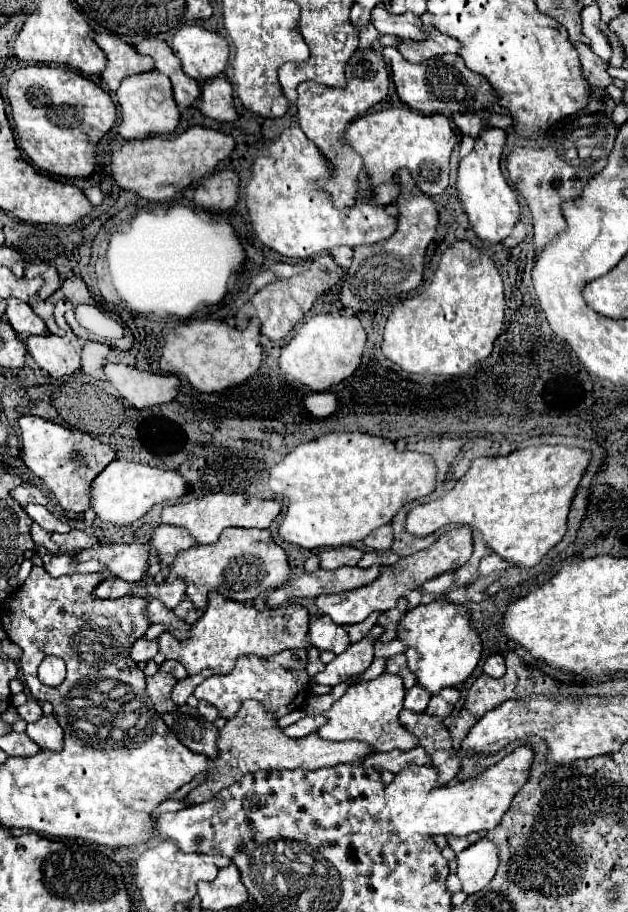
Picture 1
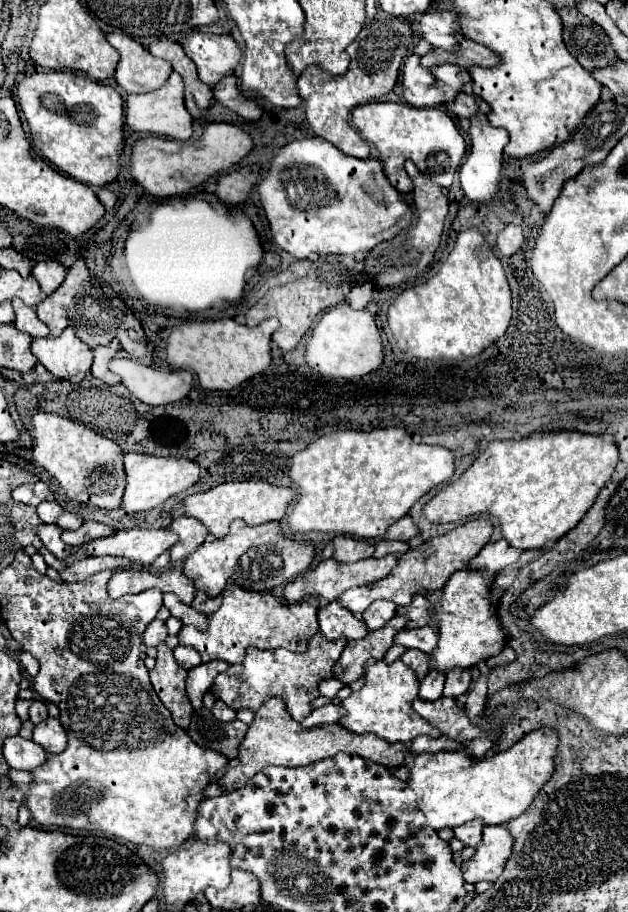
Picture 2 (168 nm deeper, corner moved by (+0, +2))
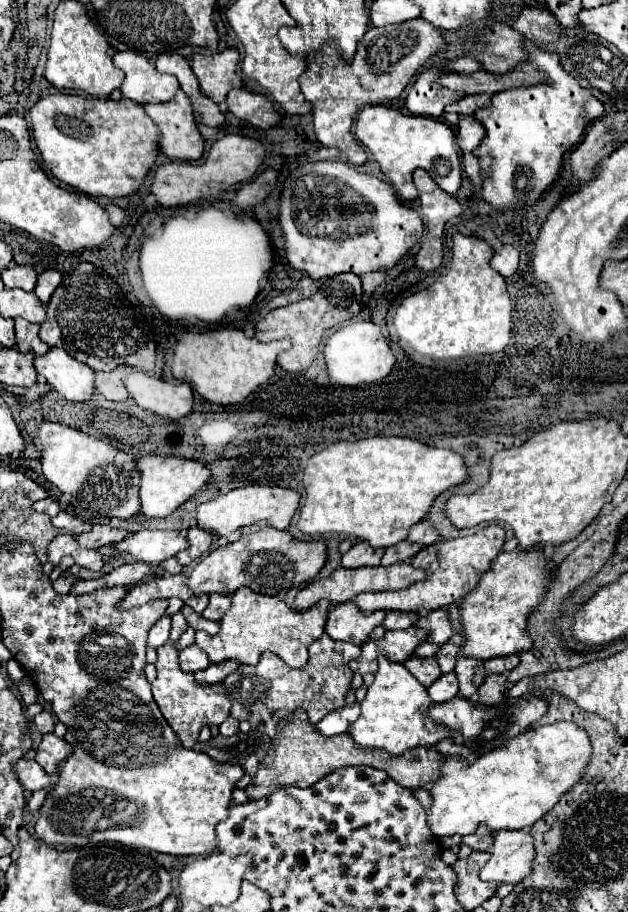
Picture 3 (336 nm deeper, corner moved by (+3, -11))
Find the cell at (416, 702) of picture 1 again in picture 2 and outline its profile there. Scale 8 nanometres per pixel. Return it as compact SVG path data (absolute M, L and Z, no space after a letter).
M430 671L422 681L420 681L420 691L418 697L424 701L436 701L442 697L442 687L444 687L444 679L442 673Z

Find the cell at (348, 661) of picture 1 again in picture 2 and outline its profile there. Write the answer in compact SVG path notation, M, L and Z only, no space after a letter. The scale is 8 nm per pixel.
M396 615L394 619L390 619L386 623L386 627L368 633L364 639L358 641L350 641L340 659L338 665L334 665L334 679L342 681L342 683L352 683L358 677L362 677L364 673L364 665L370 659L382 659L384 653L392 647L392 639L398 631L402 631L402 625L406 625L406 617Z

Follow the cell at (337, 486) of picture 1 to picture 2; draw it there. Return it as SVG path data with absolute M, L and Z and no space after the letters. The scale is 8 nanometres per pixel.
M404 429L336 431L296 453L288 477L298 489L298 503L288 517L292 533L334 533L378 539L388 525L404 517L432 487L454 475L454 455L444 447L414 443Z

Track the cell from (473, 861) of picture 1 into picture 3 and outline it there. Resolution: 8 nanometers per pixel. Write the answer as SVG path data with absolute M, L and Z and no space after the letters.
M499 830L495 832L495 842L491 846L491 860L483 866L479 876L487 882L521 882L531 874L531 862L535 858L535 846L533 846L533 836L529 830Z

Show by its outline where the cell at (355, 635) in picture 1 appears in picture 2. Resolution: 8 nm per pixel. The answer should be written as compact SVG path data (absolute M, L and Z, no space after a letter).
M374 601L364 613L362 613L362 621L366 623L368 631L380 629L382 625L386 625L386 621L390 621L396 615L396 605L392 601Z

